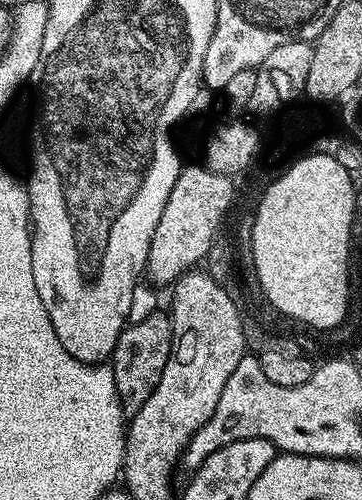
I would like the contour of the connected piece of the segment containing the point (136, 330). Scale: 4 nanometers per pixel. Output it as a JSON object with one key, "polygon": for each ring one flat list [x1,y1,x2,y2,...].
{"polygon":[[153,313,150,317,143,318,142,321,135,321,126,324,125,328,122,329,113,348,111,358,111,368,115,375,115,391,119,395,121,411,129,419,132,419,137,414,139,407,143,407,143,403,147,403,147,399,155,391,155,387,163,375,163,367,167,367,167,359,173,346,173,323,166,314,164,317,161,313]]}

